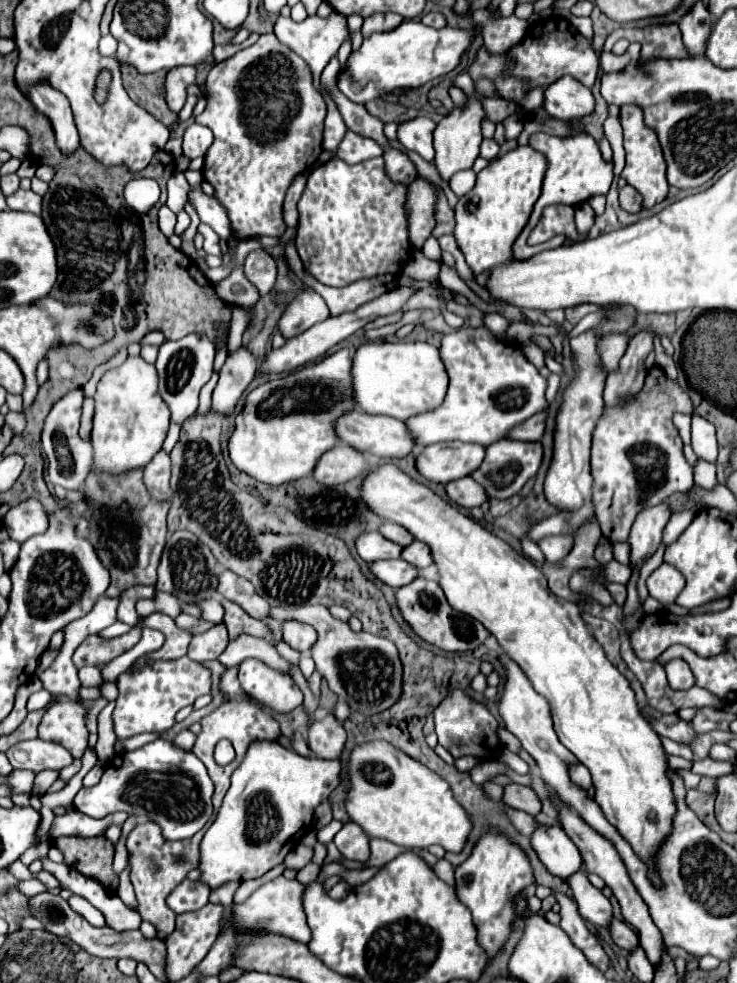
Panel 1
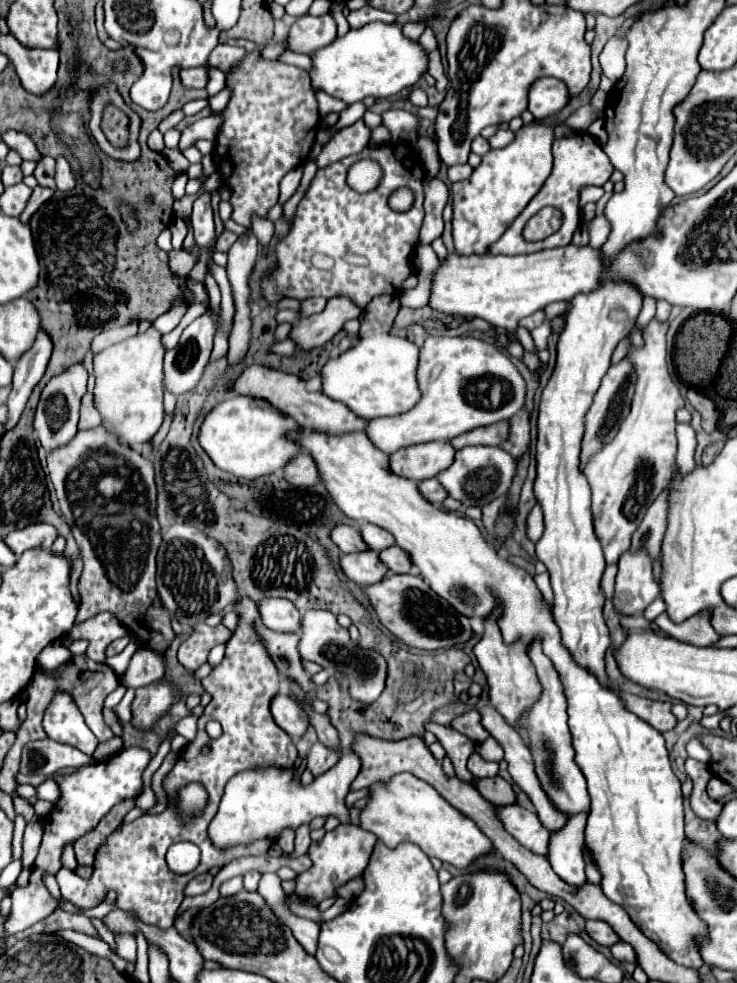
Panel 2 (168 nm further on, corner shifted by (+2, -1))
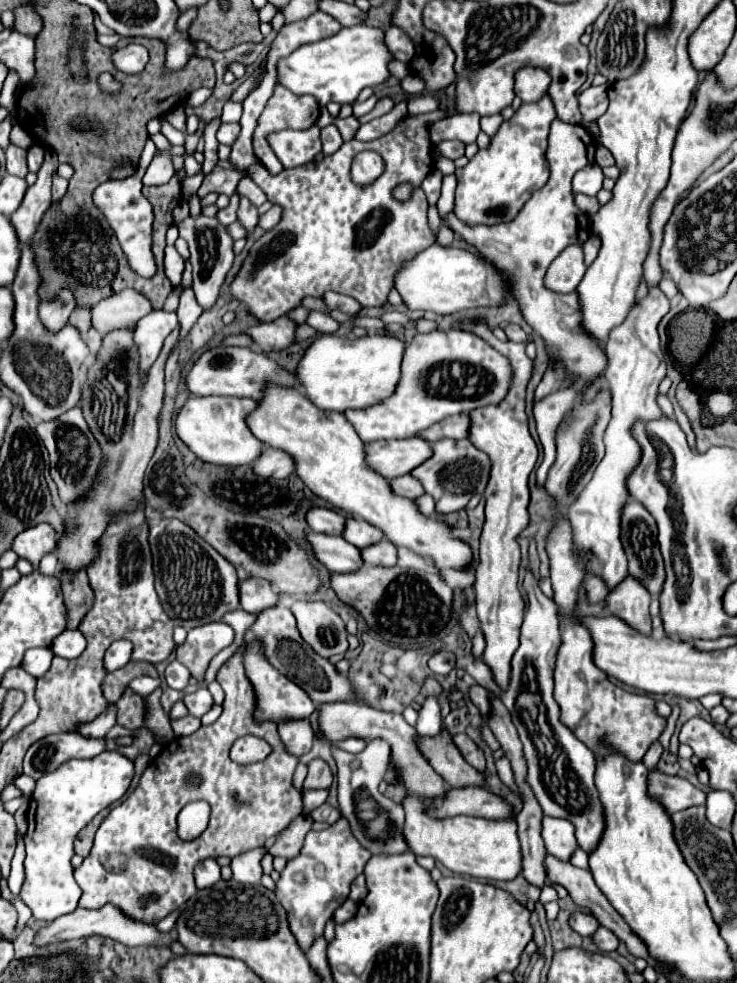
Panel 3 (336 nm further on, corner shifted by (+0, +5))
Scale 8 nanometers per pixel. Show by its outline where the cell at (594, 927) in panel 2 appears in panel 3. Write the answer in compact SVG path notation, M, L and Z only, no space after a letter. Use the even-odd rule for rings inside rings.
M573 911L569 917L569 927L573 931L577 931L581 937L589 937L593 935L593 929L597 929L597 919L591 913L583 913L583 911Z

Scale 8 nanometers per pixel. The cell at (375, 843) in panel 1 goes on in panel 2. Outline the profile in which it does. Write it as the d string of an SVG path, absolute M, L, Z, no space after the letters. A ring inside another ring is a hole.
M345 753L335 767L317 775L309 785L297 779L297 767L253 767L233 775L225 787L219 811L209 823L209 839L217 849L231 849L237 845L253 845L261 839L277 843L285 829L297 829L321 815L335 815L343 824L350 823L345 797L351 781L361 769L361 759L355 753Z

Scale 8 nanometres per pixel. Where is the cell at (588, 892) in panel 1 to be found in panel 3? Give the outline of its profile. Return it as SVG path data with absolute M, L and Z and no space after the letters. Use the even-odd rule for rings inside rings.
M543 817L541 837L545 841L547 853L557 855L557 859L561 861L569 861L569 857L577 849L577 839L573 839L573 825L565 819Z

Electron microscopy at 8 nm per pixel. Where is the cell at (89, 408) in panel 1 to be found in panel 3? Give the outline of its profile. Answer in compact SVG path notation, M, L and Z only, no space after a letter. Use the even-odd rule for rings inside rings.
M77 305L69 317L69 323L73 327L77 327L81 331L81 335L85 337L87 329L91 327L91 315L89 315L89 307L87 305Z

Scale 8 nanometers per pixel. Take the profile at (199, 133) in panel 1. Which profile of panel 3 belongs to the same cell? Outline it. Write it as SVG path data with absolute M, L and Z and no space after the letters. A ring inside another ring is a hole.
M221 123L219 131L217 131L219 143L227 143L227 145L231 145L231 141L235 141L237 135L239 135L239 125L237 123L231 123L231 125L229 123Z

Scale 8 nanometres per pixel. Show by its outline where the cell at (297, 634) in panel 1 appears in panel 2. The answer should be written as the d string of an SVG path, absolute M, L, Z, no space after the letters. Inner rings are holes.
M261 601L261 623L279 633L301 633L301 613L291 601Z

